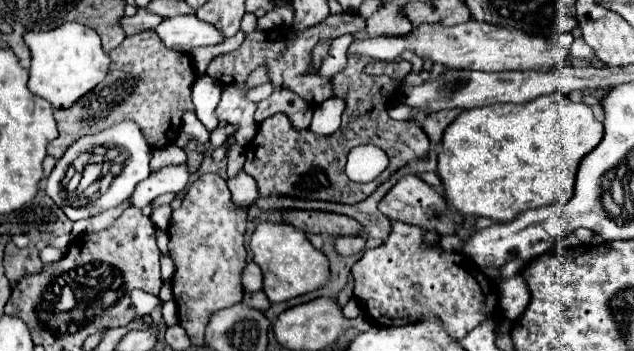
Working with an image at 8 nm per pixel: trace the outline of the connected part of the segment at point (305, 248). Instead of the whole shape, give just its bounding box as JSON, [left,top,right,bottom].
[250,224,330,302]

